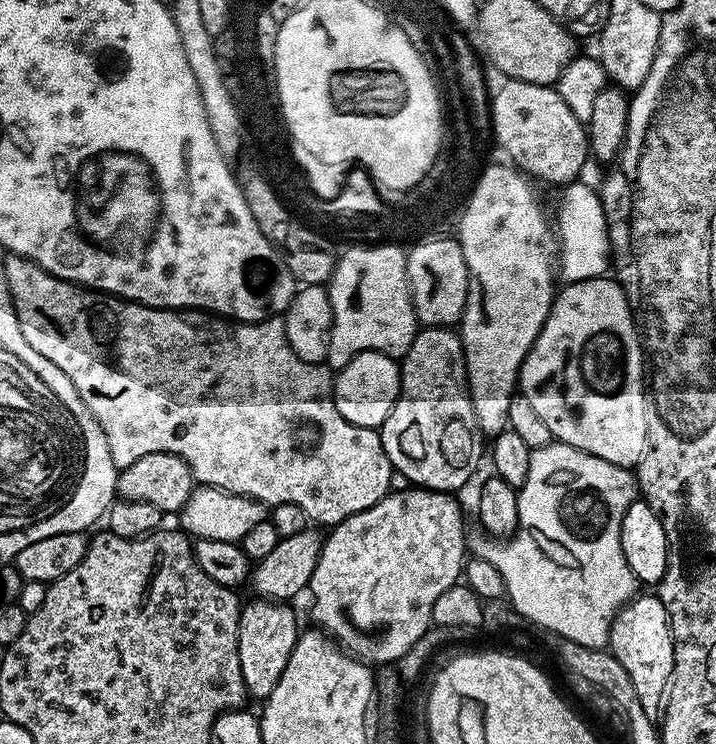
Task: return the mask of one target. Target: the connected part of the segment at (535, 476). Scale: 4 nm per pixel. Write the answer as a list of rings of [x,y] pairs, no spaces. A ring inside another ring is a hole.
[[[553,442],[541,448],[532,449],[530,472],[526,474],[526,482],[517,491],[516,497],[518,498],[518,527],[516,531],[507,538],[497,540],[484,534],[479,534],[480,536],[474,537],[473,540],[471,537],[471,555],[486,558],[486,562],[492,562],[498,568],[498,574],[502,576],[504,583],[507,603],[515,608],[518,614],[524,615],[529,625],[535,626],[537,624],[538,627],[545,628],[545,633],[555,634],[570,642],[580,643],[582,647],[603,649],[608,643],[608,632],[611,629],[612,620],[638,592],[636,590],[636,588],[638,589],[636,575],[630,570],[630,566],[622,554],[622,542],[620,541],[622,518],[629,506],[638,499],[638,485],[633,469],[614,466],[614,462],[606,462],[606,458],[594,458],[594,454],[586,454],[569,444]]]

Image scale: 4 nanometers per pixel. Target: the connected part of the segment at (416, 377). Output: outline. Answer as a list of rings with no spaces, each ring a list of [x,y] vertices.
[[[421,327],[417,331],[416,336],[412,339],[410,350],[402,357],[400,367],[400,397],[398,397],[396,405],[390,410],[389,417],[386,418],[383,425],[378,429],[382,438],[382,446],[386,450],[386,454],[390,458],[393,469],[397,473],[400,472],[405,476],[407,483],[412,486],[422,488],[430,488],[434,492],[450,492],[455,493],[456,488],[460,488],[472,475],[476,472],[476,467],[480,464],[480,440],[482,441],[482,433],[476,419],[474,418],[474,410],[470,402],[470,394],[468,393],[468,379],[466,378],[466,370],[464,369],[464,348],[460,345],[460,337],[452,328],[426,328]]]

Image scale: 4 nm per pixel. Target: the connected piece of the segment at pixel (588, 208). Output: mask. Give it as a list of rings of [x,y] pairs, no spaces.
[[[573,182],[563,189],[560,209],[554,212],[554,228],[558,233],[558,276],[561,281],[594,280],[610,268],[610,241],[608,219],[600,193],[588,184]]]

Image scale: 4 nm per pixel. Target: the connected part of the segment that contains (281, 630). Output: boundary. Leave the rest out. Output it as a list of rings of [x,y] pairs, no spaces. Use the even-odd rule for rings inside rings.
[[[252,598],[240,609],[238,659],[242,662],[242,678],[249,697],[257,696],[260,702],[267,700],[274,686],[278,686],[278,678],[282,678],[282,670],[286,670],[290,650],[294,650],[296,645],[296,616],[288,608],[291,607],[284,602]]]

